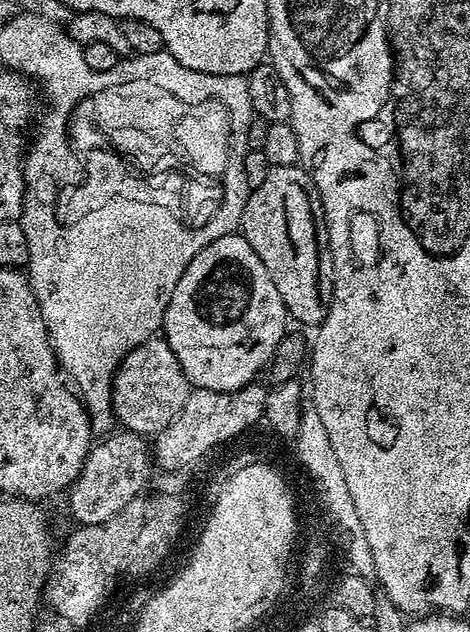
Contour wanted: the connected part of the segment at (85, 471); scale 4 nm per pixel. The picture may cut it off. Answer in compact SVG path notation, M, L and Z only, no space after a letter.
M116 430L101 440L104 440L101 444L99 441L89 448L82 470L67 493L68 508L76 519L75 523L80 526L101 524L106 522L106 518L114 518L114 514L118 514L126 502L145 491L144 483L154 469L149 441L138 433Z

